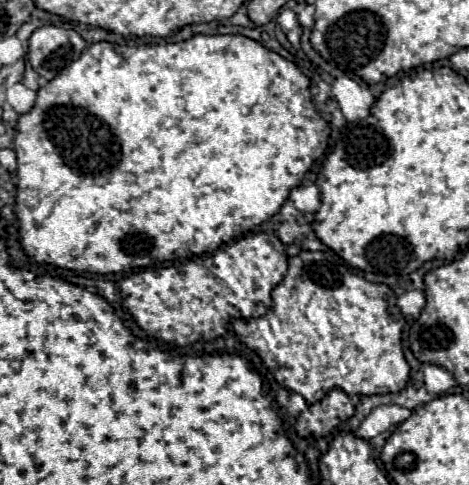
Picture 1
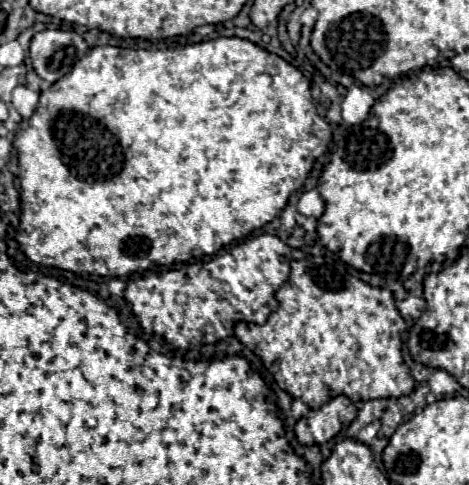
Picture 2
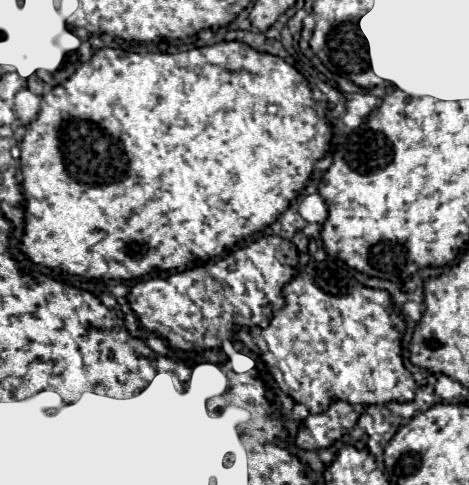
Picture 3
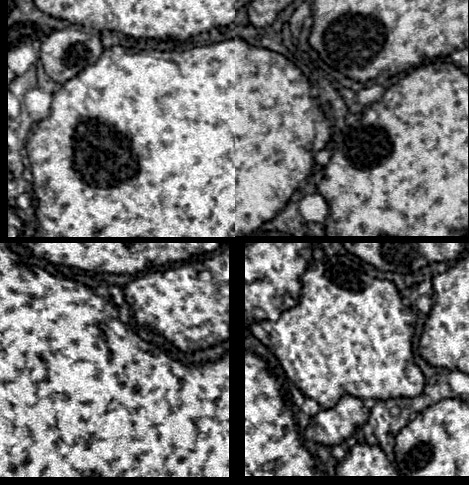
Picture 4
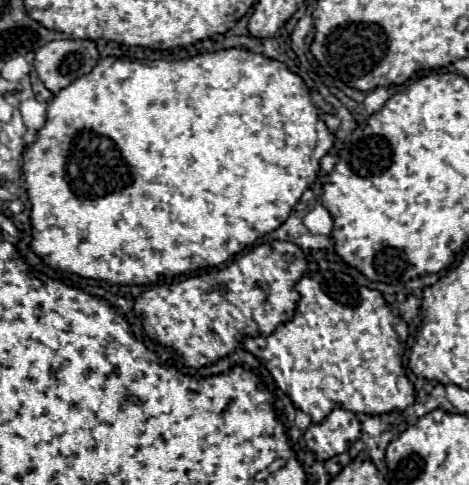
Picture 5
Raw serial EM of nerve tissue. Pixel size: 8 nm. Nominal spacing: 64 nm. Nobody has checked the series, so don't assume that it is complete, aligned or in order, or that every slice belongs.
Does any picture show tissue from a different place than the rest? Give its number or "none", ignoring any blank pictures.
none

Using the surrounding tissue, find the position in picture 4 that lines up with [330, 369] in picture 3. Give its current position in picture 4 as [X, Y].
[340, 360]

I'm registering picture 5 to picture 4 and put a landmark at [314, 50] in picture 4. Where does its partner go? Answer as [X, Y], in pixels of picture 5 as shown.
[316, 57]

